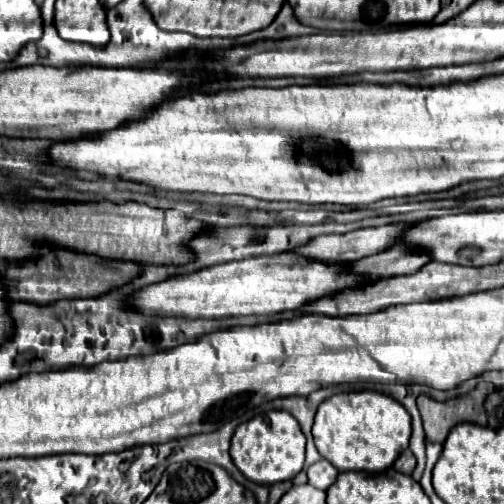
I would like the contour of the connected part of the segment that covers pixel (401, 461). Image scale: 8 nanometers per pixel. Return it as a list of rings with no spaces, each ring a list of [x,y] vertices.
[[[404,450],[398,456],[398,460],[394,462],[394,470],[402,472],[402,474],[410,474],[414,470],[414,466],[416,466],[416,458],[414,458],[414,454],[410,450]]]

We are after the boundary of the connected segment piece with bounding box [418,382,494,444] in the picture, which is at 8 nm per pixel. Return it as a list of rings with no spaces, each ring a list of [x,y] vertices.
[[[480,382],[472,392],[456,396],[448,402],[436,402],[424,394],[418,396],[418,410],[422,414],[426,440],[442,444],[448,432],[462,422],[476,422],[480,426],[486,426],[486,414],[482,402],[492,390],[494,390],[492,384]]]

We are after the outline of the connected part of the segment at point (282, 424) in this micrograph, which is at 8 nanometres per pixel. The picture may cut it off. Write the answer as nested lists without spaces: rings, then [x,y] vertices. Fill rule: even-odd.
[[[270,410],[240,424],[232,436],[230,456],[236,468],[256,484],[276,484],[292,480],[304,468],[304,444],[306,438],[298,422],[284,410]]]

